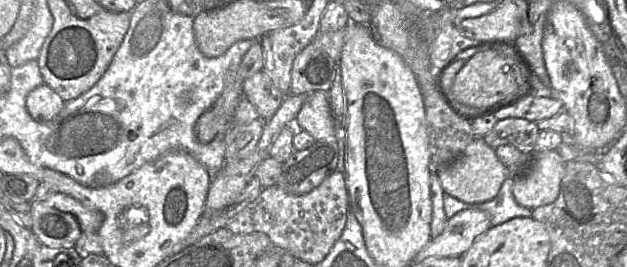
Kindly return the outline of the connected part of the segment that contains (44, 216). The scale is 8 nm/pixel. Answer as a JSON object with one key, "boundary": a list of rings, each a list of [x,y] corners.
{"boundary":[[[54,193],[40,201],[31,201],[31,231],[46,246],[51,248],[74,247],[77,240],[85,233],[97,233],[103,214],[84,206],[81,202],[64,193]]]}

